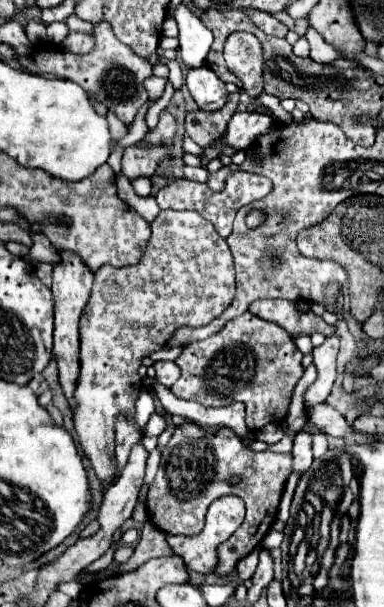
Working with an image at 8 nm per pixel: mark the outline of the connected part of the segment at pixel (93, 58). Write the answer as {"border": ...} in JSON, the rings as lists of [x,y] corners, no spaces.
{"border":[[[98,23],[94,27],[96,47],[86,55],[76,55],[66,49],[60,49],[58,45],[44,41],[34,47],[30,55],[18,55],[18,63],[22,69],[36,73],[36,75],[50,75],[50,77],[62,77],[78,83],[88,99],[92,103],[102,103],[110,111],[116,113],[116,117],[130,125],[138,113],[138,109],[148,101],[148,93],[144,89],[144,79],[152,75],[152,67],[146,59],[138,57],[130,47],[126,47],[122,41],[114,39],[114,31],[110,31],[110,23]]]}

